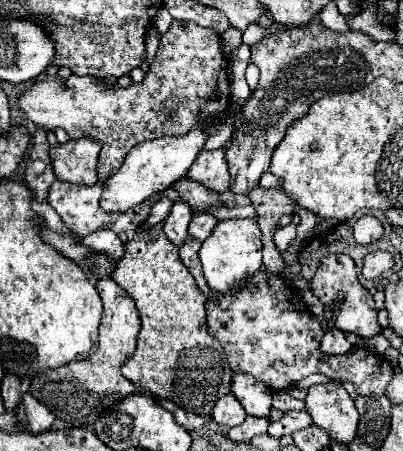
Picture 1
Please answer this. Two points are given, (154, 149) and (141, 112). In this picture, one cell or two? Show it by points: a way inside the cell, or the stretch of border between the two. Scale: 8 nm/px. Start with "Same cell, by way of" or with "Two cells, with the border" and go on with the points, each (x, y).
Two cells, with the border (127, 153), (130, 152), (130, 149), (134, 148), (134, 145), (142, 144), (142, 141), (155, 140), (155, 138), (162, 138), (163, 136), (179, 135)

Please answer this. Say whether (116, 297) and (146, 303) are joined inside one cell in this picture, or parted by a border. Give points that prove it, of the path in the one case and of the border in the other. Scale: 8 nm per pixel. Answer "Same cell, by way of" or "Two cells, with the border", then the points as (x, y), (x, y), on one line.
Two cells, with the border (110, 277), (133, 298), (140, 316), (141, 327), (135, 353), (122, 365), (123, 376), (129, 381)

